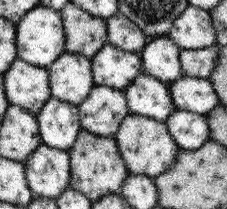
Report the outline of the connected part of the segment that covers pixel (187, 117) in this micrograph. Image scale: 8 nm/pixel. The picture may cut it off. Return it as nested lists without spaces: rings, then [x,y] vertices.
[[[177,109],[165,122],[174,141],[182,150],[200,149],[210,141],[207,116]]]

